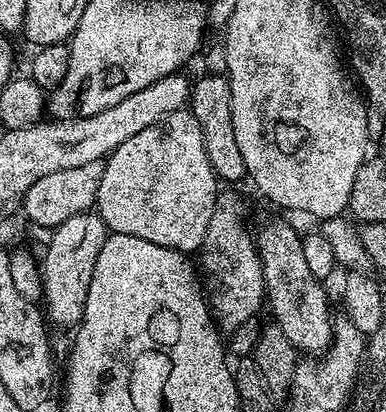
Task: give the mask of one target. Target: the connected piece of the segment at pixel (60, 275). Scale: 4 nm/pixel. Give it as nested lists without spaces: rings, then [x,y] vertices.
[[[97,211],[81,212],[68,222],[50,233],[50,243],[45,245],[46,257],[41,257],[42,293],[44,295],[44,312],[49,323],[71,324],[77,326],[82,322],[84,306],[88,302],[88,286],[92,282],[92,270],[96,270],[96,254],[104,246],[108,229]]]

